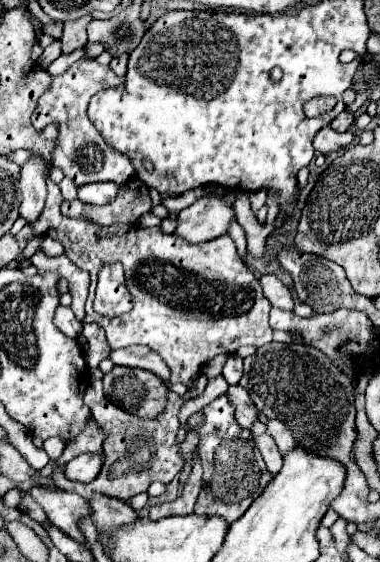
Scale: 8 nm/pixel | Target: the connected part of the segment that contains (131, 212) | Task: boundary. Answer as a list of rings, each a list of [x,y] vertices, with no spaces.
[[[130,179],[118,189],[118,197],[106,205],[86,205],[78,199],[64,201],[62,213],[68,217],[84,217],[98,225],[112,223],[136,223],[140,215],[148,213],[152,207],[148,187],[140,179]]]

